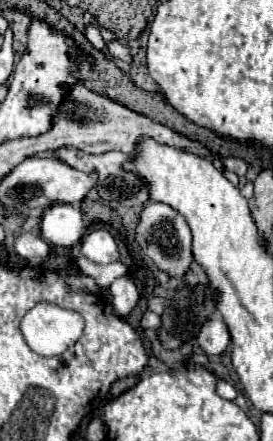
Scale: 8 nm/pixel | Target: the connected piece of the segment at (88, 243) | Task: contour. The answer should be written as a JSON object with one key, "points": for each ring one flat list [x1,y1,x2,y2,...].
{"points":[[94,229,90,231,84,239,82,239,82,245,80,245,80,253,84,257,88,257,90,261,94,263,112,263,112,261,118,261,120,255,118,255,118,245,114,241,114,237,106,231,106,229]]}

